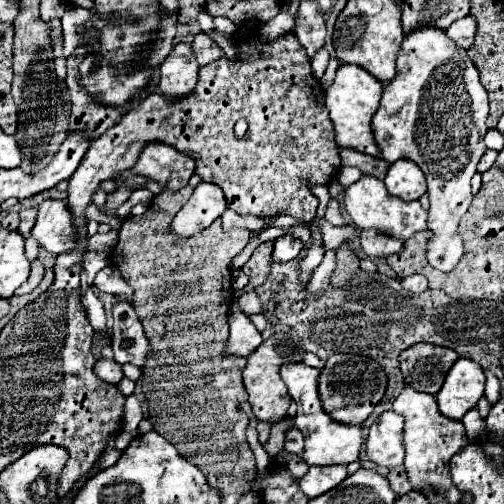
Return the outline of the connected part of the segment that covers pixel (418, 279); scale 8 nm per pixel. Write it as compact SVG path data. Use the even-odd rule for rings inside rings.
M412 274L412 276L408 276L408 278L402 278L400 282L402 282L402 286L404 286L406 290L410 290L410 292L422 292L422 290L428 288L428 280L426 280L424 276L420 276L420 274Z

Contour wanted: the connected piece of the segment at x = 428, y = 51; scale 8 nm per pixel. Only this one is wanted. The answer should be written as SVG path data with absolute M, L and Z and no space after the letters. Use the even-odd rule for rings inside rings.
M420 28L408 34L402 42L396 60L396 76L390 84L384 86L380 108L372 116L372 132L376 146L386 162L396 162L398 158L408 158L420 166L428 182L430 210L428 210L428 228L434 232L434 238L428 244L428 262L436 270L452 270L462 256L462 238L456 232L458 220L466 214L472 192L470 178L476 172L476 164L486 152L484 134L488 118L488 94L478 80L478 70L472 60L466 56L466 50L460 50L444 30Z

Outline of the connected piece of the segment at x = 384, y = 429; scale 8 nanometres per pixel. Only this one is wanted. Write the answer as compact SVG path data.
M392 410L382 412L370 426L366 440L366 456L370 462L382 468L402 466L405 457L403 447L404 418Z

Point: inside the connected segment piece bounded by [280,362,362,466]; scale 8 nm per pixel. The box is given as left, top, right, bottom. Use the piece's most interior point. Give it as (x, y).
(326, 442)

